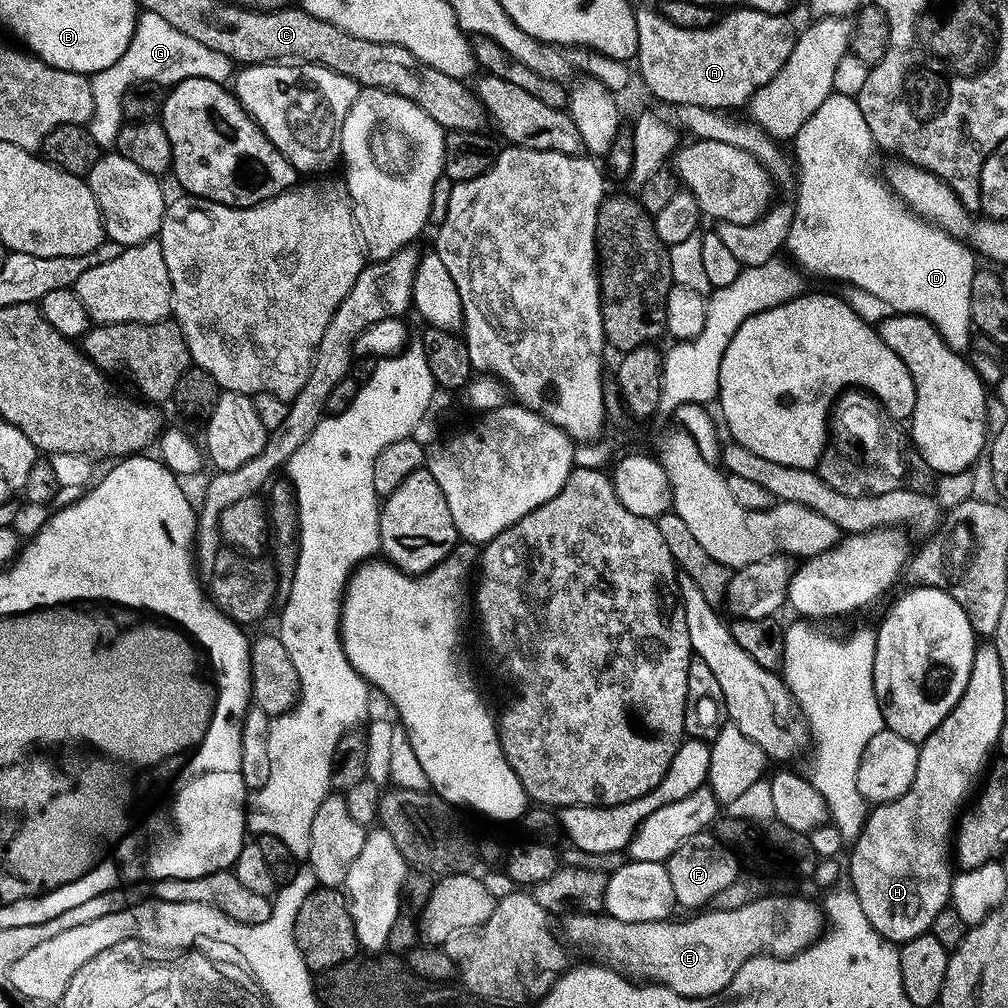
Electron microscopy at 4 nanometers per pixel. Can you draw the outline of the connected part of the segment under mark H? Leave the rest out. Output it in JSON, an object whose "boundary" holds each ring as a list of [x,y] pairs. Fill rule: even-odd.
{"boundary":[[[984,642],[977,647],[974,654],[970,682],[966,682],[962,698],[958,698],[954,710],[950,710],[943,722],[919,745],[918,770],[910,790],[896,800],[891,800],[889,804],[875,805],[869,811],[863,830],[851,845],[852,857],[848,864],[846,860],[847,875],[848,872],[852,875],[850,887],[856,893],[870,926],[874,926],[874,930],[883,940],[902,946],[907,940],[923,936],[931,929],[934,918],[938,918],[941,910],[949,907],[954,875],[954,864],[950,859],[954,821],[961,815],[968,791],[977,787],[997,747],[1002,722],[1006,718],[1004,708],[1006,701],[1002,698],[1002,665],[998,662],[998,650],[994,650],[991,642]]]}

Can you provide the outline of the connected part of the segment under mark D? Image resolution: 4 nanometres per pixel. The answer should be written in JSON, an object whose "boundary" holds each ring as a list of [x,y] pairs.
{"boundary":[[[833,92],[826,98],[826,102],[822,102],[822,106],[818,106],[818,110],[814,110],[814,114],[810,114],[810,118],[806,118],[806,126],[802,126],[802,130],[798,130],[798,134],[794,137],[795,144],[796,164],[800,167],[800,193],[797,194],[796,200],[794,199],[794,215],[788,231],[786,252],[789,252],[787,255],[794,261],[796,267],[807,273],[809,277],[810,275],[825,276],[828,280],[841,280],[841,285],[866,290],[866,294],[874,294],[882,298],[882,302],[890,302],[893,313],[912,312],[916,316],[926,317],[955,352],[963,353],[964,347],[971,342],[974,332],[970,318],[970,282],[974,282],[974,274],[978,271],[977,253],[963,239],[945,232],[943,228],[938,228],[934,224],[929,224],[928,221],[916,215],[913,209],[909,208],[881,177],[879,180],[872,173],[874,145],[870,126],[866,126],[866,118],[862,118],[862,110],[856,105],[855,99]]]}

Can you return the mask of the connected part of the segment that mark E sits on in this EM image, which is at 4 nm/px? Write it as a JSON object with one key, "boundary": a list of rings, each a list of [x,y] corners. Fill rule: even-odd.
{"boundary":[[[761,894],[757,900],[751,900],[737,908],[716,908],[711,910],[712,912],[708,911],[691,915],[694,917],[682,920],[678,924],[675,924],[675,919],[672,918],[654,922],[618,922],[618,918],[607,914],[568,914],[563,917],[562,936],[573,949],[576,947],[589,952],[592,955],[589,957],[595,958],[606,968],[613,968],[621,976],[636,982],[662,984],[677,992],[679,996],[703,1000],[713,998],[712,996],[720,991],[723,993],[751,956],[797,956],[802,950],[815,944],[826,928],[826,916],[819,903],[791,900],[788,896]]]}

